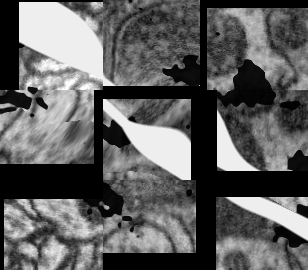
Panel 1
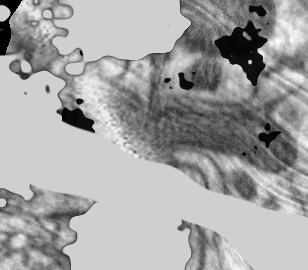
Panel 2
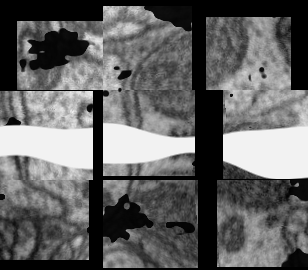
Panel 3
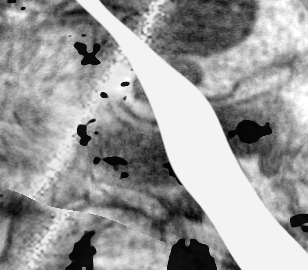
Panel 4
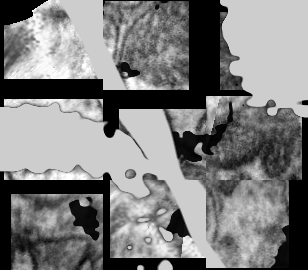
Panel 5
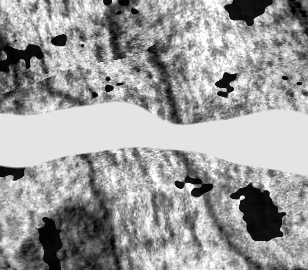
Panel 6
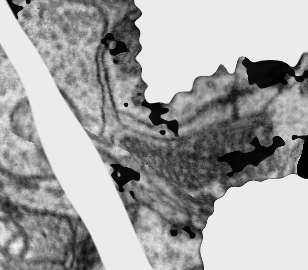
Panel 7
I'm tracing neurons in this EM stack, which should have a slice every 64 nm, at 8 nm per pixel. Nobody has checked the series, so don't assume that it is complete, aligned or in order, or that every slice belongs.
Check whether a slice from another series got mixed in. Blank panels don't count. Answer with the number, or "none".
6

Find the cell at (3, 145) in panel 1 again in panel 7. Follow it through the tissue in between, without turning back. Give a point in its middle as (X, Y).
(56, 40)

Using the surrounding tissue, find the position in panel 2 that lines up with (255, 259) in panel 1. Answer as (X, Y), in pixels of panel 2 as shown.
(257, 185)

